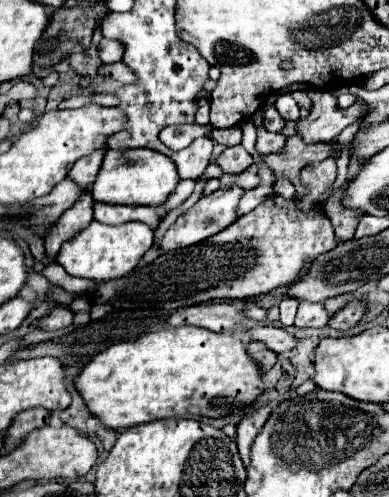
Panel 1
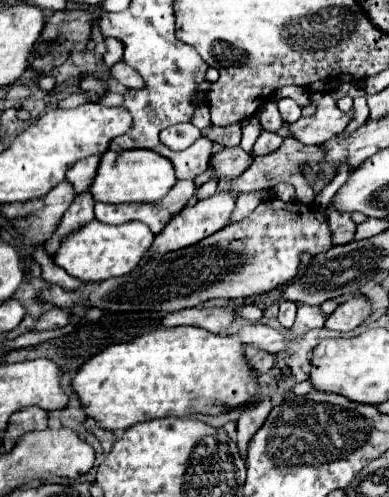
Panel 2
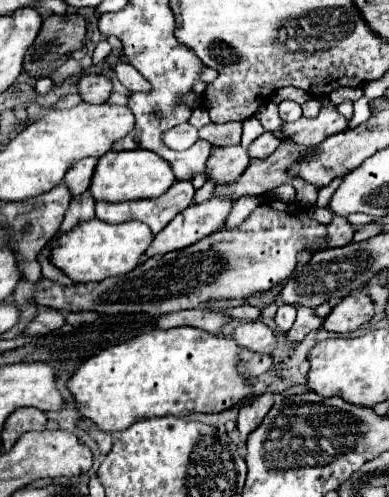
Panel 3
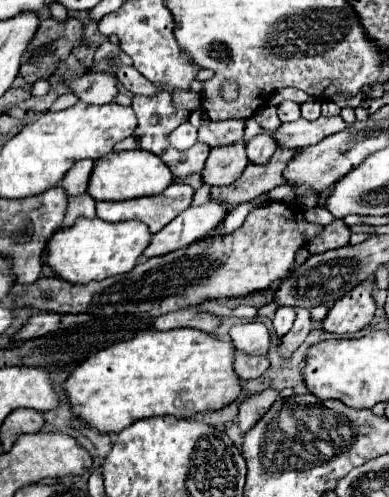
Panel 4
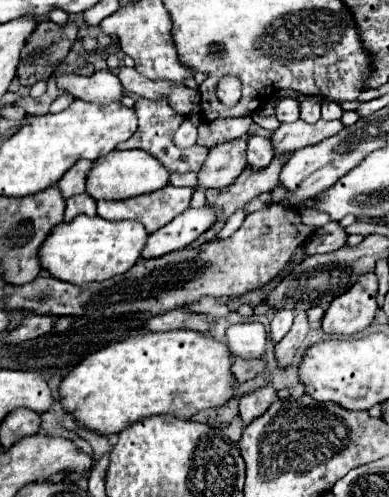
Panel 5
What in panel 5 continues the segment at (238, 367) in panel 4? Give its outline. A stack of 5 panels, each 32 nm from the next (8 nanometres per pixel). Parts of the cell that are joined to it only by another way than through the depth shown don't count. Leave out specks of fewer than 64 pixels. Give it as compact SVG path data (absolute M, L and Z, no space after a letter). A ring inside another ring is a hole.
M234 358L232 374L234 374L234 378L236 378L238 382L246 382L246 380L256 378L264 368L266 368L266 360L264 360L264 358L254 358L254 360Z

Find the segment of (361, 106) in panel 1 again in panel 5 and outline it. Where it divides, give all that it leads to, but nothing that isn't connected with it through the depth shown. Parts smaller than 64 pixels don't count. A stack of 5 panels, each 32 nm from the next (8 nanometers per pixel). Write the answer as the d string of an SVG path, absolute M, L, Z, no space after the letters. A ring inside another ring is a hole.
M296 120L290 124L280 124L272 132L272 146L276 154L294 152L306 146L314 146L324 138L330 138L342 130L342 120L318 120L316 124L308 124L304 120Z

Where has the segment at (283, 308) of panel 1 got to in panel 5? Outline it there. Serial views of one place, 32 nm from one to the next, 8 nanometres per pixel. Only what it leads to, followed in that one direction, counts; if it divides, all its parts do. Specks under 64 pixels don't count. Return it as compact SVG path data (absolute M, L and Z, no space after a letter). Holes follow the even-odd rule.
M280 310L280 312L274 314L274 318L270 322L270 338L272 338L272 342L280 342L288 334L288 330L292 326L292 320L294 320L292 310Z

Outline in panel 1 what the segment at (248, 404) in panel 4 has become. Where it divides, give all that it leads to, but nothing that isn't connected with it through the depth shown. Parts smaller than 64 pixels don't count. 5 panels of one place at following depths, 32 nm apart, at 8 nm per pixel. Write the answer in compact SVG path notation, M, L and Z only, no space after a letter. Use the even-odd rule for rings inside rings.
M264 406L264 408L256 410L254 414L246 416L246 418L238 424L236 444L238 444L238 452L240 452L240 458L242 458L242 462L244 462L246 468L248 468L248 462L250 462L250 450L252 450L254 438L256 438L256 434L260 432L260 428L266 424L268 416L270 416L270 406Z

